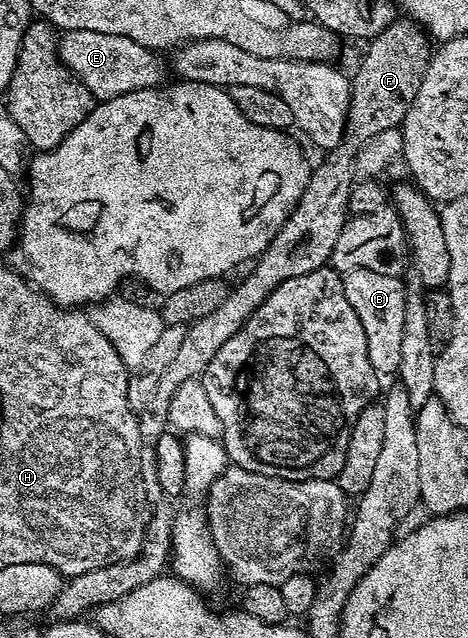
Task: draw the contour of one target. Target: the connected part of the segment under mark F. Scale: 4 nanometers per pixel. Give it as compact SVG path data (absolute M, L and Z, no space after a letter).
M400 17L397 18L395 23L390 24L386 29L382 29L382 33L378 33L367 44L368 52L361 57L360 68L357 69L356 76L353 74L350 79L352 101L348 106L348 124L344 126L343 139L337 147L331 148L325 154L328 156L325 157L324 163L318 164L317 167L315 164L311 168L308 184L302 193L302 197L296 202L296 208L292 210L280 232L272 238L267 249L251 264L251 267L253 266L252 272L237 287L233 286L229 290L226 301L222 305L218 305L218 309L214 309L212 315L202 317L185 330L182 337L182 346L178 348L178 353L174 353L174 361L170 361L166 373L162 373L162 381L158 381L158 390L154 393L154 397L145 409L137 414L141 441L140 456L143 463L141 470L146 474L149 506L146 533L138 553L133 559L124 559L121 563L111 563L97 571L87 571L81 575L71 576L58 593L58 597L52 602L50 614L53 615L51 617L53 620L67 621L81 618L86 614L84 612L88 610L88 612L91 612L110 601L118 601L118 597L126 597L126 593L134 593L134 589L138 589L138 585L146 585L146 581L154 581L157 576L165 572L171 558L173 521L176 516L176 509L173 509L171 498L168 497L160 485L155 461L155 446L158 445L158 439L169 430L170 397L174 397L178 385L182 385L191 379L200 379L203 376L206 365L210 365L214 353L218 353L218 349L222 349L222 345L226 345L226 341L230 341L230 337L234 337L234 333L238 333L238 329L242 329L242 325L256 312L258 305L262 305L262 301L266 301L266 297L270 297L270 293L274 293L274 289L278 289L278 285L282 285L282 281L290 281L290 277L302 277L306 273L314 273L314 269L325 266L331 260L334 245L338 241L338 233L342 233L342 229L350 218L348 202L350 201L350 189L358 179L356 168L358 153L370 141L370 137L378 137L378 133L386 133L386 129L394 129L403 124L406 113L414 105L414 97L418 97L418 89L422 89L422 77L426 77L426 69L430 58L428 43L430 44L430 36L419 23L408 17Z

